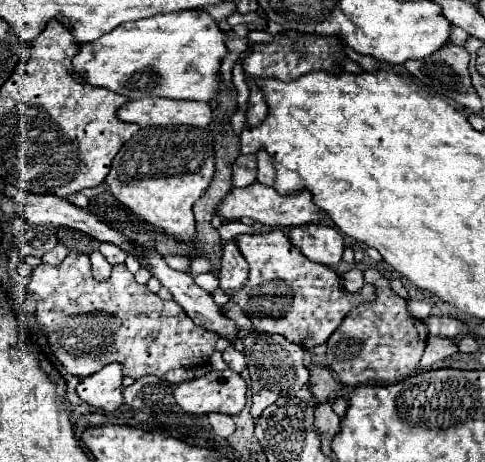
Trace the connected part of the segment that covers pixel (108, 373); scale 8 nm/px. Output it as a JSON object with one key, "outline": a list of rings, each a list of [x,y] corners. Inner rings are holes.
{"outline":[[[107,364],[93,376],[87,376],[77,386],[77,394],[83,402],[105,408],[105,410],[117,410],[123,404],[123,366],[121,364]]]}

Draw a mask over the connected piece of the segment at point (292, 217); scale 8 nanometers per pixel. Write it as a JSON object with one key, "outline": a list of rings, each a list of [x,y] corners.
{"outline":[[[251,184],[245,188],[233,188],[227,198],[217,206],[219,216],[225,220],[235,220],[235,218],[251,218],[255,222],[267,224],[267,226],[301,226],[301,224],[311,224],[311,222],[321,222],[327,218],[327,214],[315,206],[313,194],[309,190],[297,190],[291,194],[279,194],[273,186],[265,184]]]}

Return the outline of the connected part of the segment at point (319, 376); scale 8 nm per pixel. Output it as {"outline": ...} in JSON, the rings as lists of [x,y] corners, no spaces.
{"outline":[[[311,364],[309,372],[311,372],[311,378],[309,378],[311,392],[319,402],[335,402],[335,398],[341,396],[341,384],[335,382],[327,366]]]}

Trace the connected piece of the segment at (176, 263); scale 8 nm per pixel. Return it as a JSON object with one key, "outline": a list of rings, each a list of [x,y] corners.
{"outline":[[[167,254],[165,256],[165,262],[171,266],[171,268],[175,268],[175,270],[179,270],[179,272],[189,272],[189,268],[191,268],[191,262],[185,258],[185,256],[175,256],[175,254]]]}

